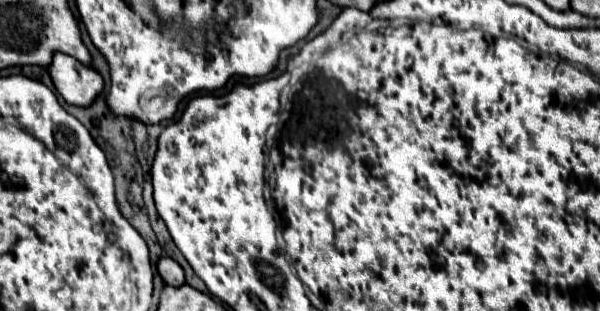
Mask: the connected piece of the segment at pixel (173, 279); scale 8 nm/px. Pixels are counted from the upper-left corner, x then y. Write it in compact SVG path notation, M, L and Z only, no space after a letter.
M168 255L160 257L158 273L164 279L164 283L168 283L168 285L174 285L174 287L184 285L184 271L182 271L182 267L174 259L170 259Z

